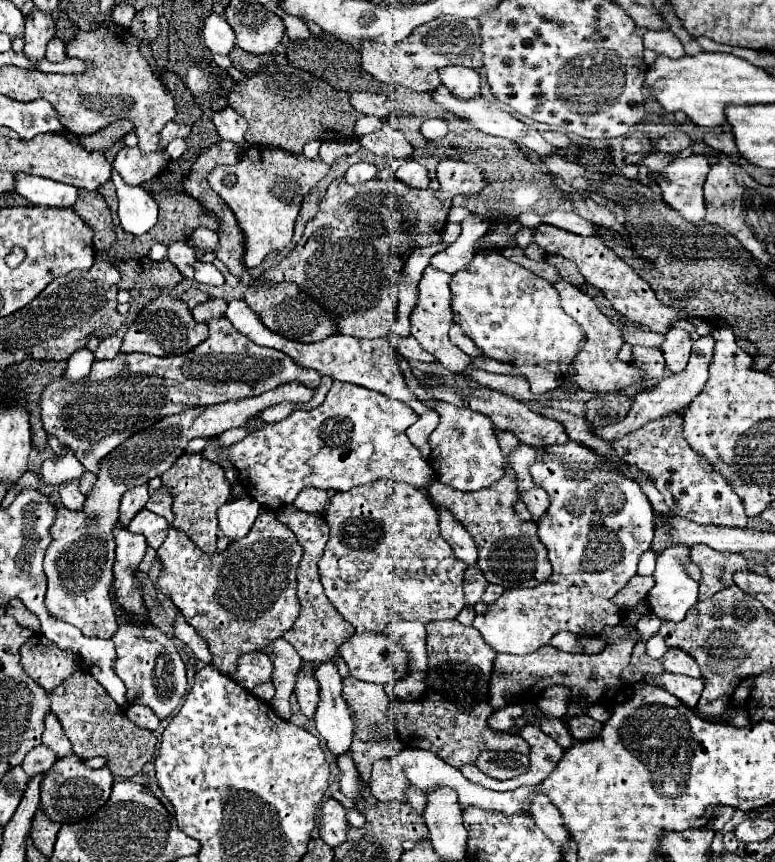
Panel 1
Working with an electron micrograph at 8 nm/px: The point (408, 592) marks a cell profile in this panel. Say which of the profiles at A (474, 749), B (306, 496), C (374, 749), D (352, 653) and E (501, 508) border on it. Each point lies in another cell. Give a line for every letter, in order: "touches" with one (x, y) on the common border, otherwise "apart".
A: touches (441, 620)
B: touches (327, 503)
C: apart
D: touches (369, 630)
E: touches (429, 497)

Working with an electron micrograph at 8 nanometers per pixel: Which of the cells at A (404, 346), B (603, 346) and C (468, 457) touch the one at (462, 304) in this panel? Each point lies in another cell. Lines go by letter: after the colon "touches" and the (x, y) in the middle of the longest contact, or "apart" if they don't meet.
A: apart
B: touches (575, 320)
C: apart

